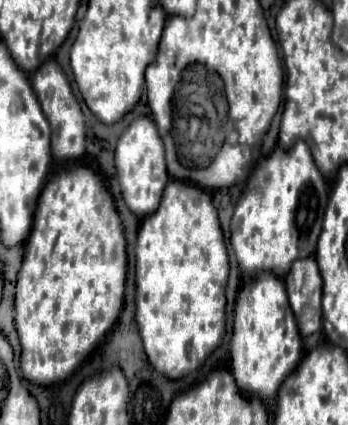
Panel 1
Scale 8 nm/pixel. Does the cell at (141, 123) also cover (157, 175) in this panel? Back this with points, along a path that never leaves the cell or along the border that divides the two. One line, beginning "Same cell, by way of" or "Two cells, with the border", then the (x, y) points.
Same cell, by way of (143, 137), (158, 155)

